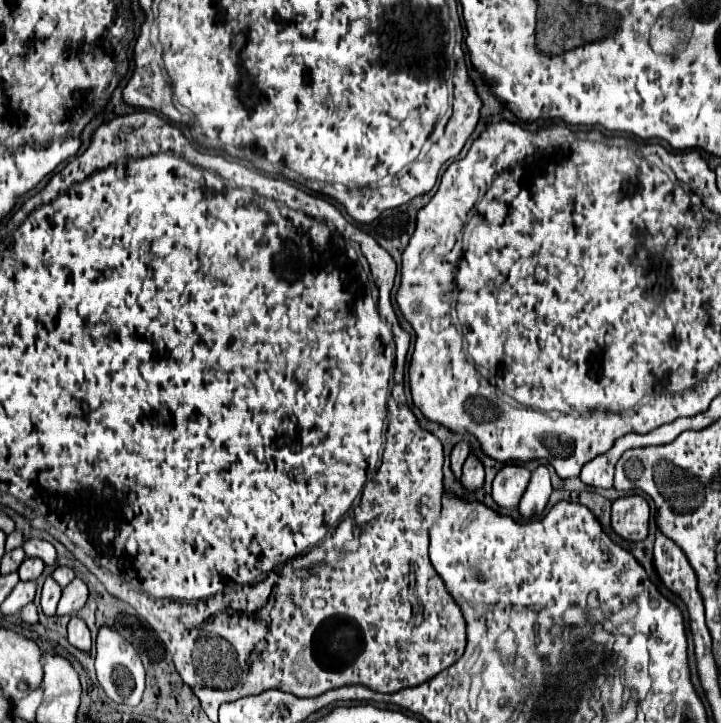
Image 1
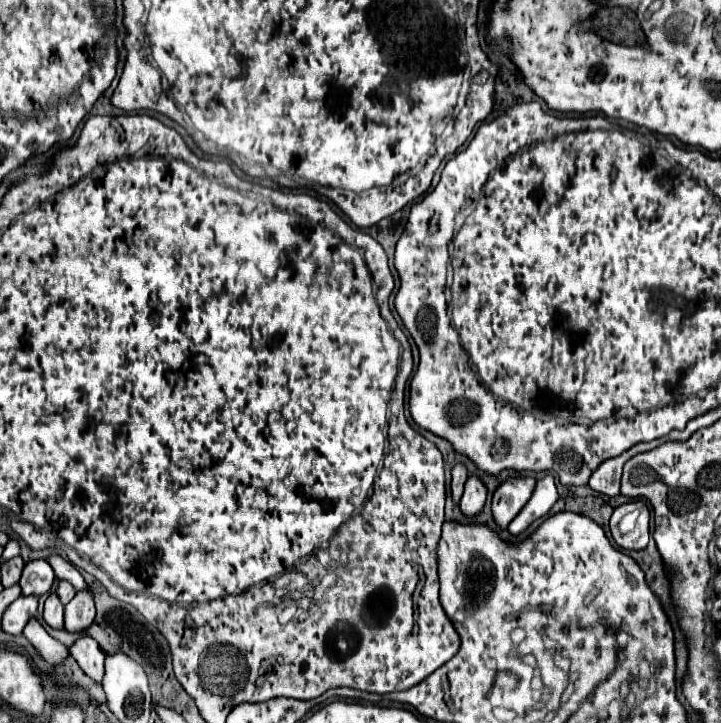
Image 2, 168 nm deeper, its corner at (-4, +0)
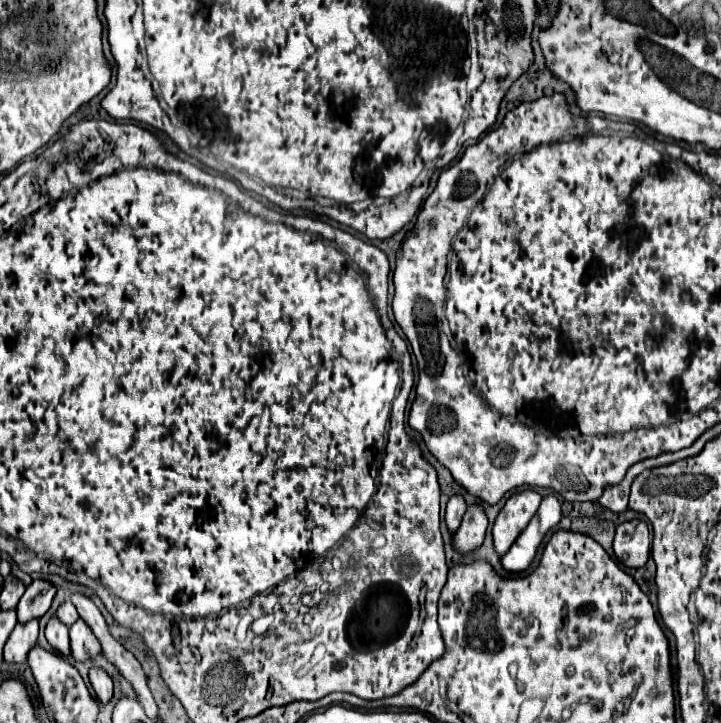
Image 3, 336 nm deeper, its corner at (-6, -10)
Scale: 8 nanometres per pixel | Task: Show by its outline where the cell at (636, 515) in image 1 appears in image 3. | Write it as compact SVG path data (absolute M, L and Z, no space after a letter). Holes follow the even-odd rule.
M626 521L616 527L616 559L624 567L644 567L650 557L650 531L644 521Z

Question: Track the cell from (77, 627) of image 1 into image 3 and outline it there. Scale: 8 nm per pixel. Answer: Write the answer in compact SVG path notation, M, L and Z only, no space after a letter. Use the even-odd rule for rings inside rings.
M90 669L90 683L94 687L94 693L100 703L108 703L114 695L112 679L102 669Z

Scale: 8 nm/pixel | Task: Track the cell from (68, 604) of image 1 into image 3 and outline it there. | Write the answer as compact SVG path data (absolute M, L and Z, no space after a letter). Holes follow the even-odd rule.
M82 619L70 627L70 643L72 643L72 657L76 661L92 659L102 651L98 639L90 633L90 627Z

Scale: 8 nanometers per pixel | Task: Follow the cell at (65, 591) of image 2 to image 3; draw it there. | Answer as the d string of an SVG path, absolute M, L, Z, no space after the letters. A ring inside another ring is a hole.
M66 601L66 603L62 603L62 605L58 607L56 617L58 617L58 619L64 623L64 625L68 625L68 627L80 619L80 615L78 615L76 607L74 607L70 601Z

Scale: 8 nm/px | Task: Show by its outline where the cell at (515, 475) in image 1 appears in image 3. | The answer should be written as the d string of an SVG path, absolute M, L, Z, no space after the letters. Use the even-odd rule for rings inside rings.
M532 489L514 493L506 501L506 505L502 507L500 515L496 517L496 523L492 529L494 549L500 557L508 553L508 549L512 547L516 537L526 529L526 525L530 523L530 519L536 515L536 511L540 507L540 501L542 501L542 495Z

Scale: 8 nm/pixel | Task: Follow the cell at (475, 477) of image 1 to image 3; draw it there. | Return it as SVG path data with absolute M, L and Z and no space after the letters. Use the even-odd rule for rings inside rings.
M470 505L462 519L462 525L454 533L454 539L452 539L454 551L462 555L476 551L484 541L486 527L488 527L488 519L484 515L484 509L480 505Z

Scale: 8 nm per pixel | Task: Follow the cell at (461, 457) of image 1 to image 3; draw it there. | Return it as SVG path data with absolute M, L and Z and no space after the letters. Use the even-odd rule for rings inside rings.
M454 495L450 497L448 505L446 505L446 527L450 533L454 533L458 527L460 527L460 521L462 521L462 515L466 511L466 503L460 495Z

